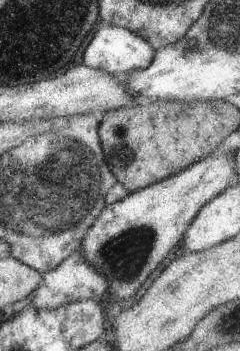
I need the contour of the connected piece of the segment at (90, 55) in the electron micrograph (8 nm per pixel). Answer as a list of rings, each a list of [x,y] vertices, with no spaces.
[[[102,24],[101,28],[95,31],[81,55],[83,66],[93,68],[94,70],[101,70],[116,77],[127,75],[128,72],[134,70],[143,69],[153,59],[154,49],[147,41],[128,29],[107,24]]]

